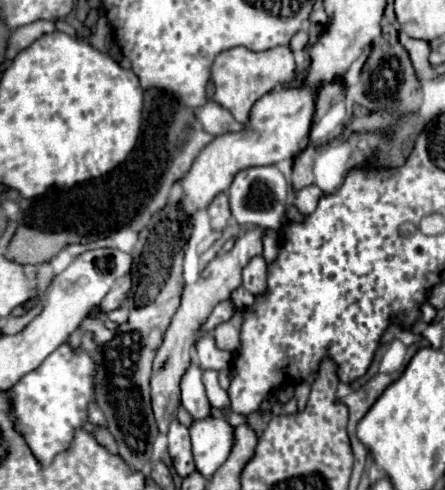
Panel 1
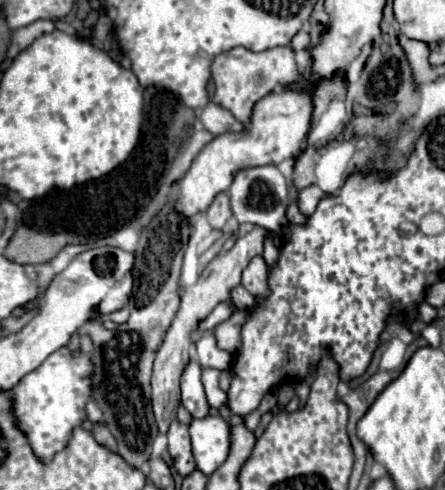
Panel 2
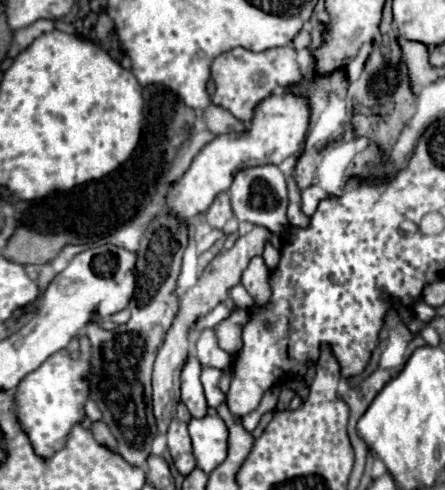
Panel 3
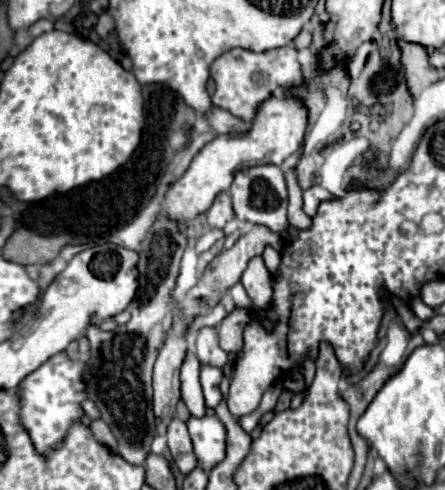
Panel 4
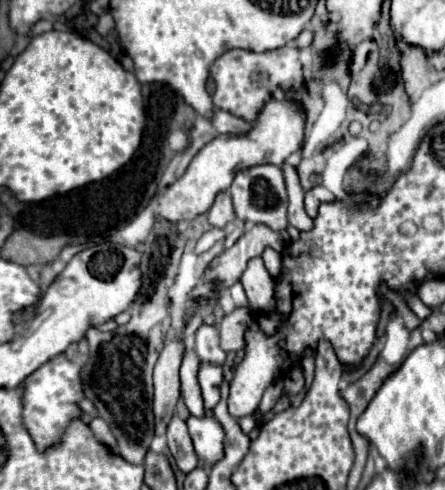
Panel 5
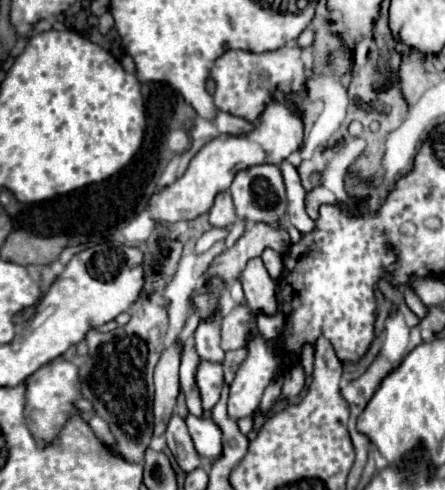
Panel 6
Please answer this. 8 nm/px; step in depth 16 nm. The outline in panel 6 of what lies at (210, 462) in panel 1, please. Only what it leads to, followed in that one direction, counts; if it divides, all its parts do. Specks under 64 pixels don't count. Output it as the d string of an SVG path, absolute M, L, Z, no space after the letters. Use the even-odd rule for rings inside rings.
M192 414L186 416L186 424L188 424L190 436L194 440L194 446L196 446L198 454L206 456L210 460L216 460L222 452L222 444L220 444L222 434L220 434L218 426L210 418L202 420L202 418L196 418Z

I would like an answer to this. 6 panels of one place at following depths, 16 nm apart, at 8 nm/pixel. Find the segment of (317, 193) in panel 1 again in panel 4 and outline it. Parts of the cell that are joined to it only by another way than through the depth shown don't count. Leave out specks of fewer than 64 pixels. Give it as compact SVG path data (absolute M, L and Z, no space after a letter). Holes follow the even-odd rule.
M312 186L308 190L304 190L304 212L312 218L316 216L316 208L320 206L320 202L324 200L334 200L334 196L322 188L322 186Z

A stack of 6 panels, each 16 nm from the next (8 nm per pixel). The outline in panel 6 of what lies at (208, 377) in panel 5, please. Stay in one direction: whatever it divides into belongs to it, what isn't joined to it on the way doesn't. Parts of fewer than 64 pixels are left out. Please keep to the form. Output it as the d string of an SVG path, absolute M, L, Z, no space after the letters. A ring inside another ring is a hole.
M200 360L198 368L196 368L196 388L200 392L202 408L205 411L211 410L220 399L223 383L224 373L222 364Z

